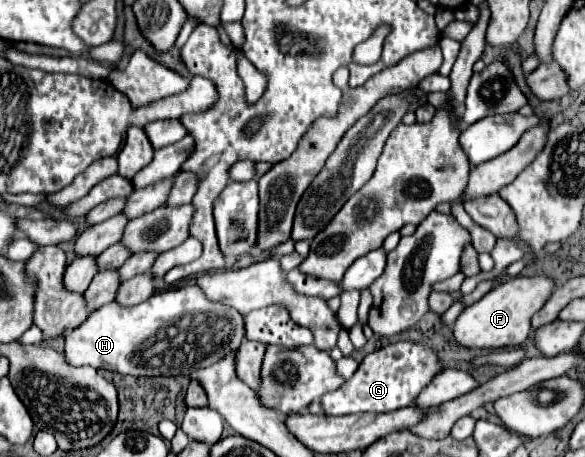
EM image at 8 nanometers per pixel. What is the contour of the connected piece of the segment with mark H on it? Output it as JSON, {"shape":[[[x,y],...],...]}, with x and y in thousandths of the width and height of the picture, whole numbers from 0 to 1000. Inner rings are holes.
{"shape":[[[330,621],[306,635],[268,639],[234,670],[207,674],[200,661],[190,661],[159,678],[145,709],[135,709],[128,722],[111,731],[111,788],[125,801],[156,801],[162,810],[190,810],[224,823],[303,823],[368,796],[395,766],[405,766],[415,744],[415,691],[405,687],[402,674],[364,665]]]}

